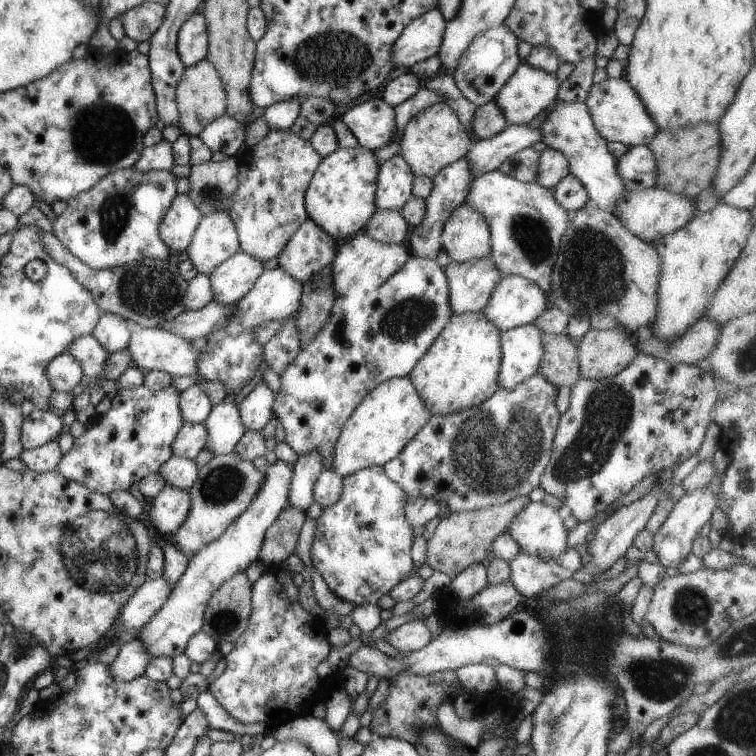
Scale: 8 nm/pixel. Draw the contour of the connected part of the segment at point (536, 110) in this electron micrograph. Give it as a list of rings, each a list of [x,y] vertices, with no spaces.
[[[520,63],[510,80],[500,88],[494,102],[504,115],[508,124],[526,124],[536,122],[544,115],[546,109],[556,101],[560,88],[560,80],[555,74],[548,74],[540,68],[532,68],[530,64]]]

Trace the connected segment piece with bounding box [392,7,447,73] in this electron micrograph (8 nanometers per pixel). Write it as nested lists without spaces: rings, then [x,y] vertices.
[[[438,7],[412,20],[404,28],[402,34],[400,34],[398,40],[394,43],[394,46],[392,46],[392,64],[394,64],[394,70],[398,73],[398,69],[403,67],[410,71],[414,64],[436,56],[444,38],[446,22],[447,20],[442,16],[442,12],[440,12],[440,8]]]

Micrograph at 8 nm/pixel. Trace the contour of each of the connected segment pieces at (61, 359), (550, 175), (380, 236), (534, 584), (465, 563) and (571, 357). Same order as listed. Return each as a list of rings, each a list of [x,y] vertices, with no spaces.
[[[63,352],[48,363],[46,376],[54,390],[70,392],[84,378],[84,372],[82,365],[73,354]]]
[[[548,147],[541,152],[536,170],[536,184],[554,190],[556,184],[568,173],[568,158],[562,152]]]
[[[383,210],[374,213],[364,232],[370,240],[378,240],[382,244],[402,244],[408,239],[410,226],[401,210]]]
[[[568,548],[556,560],[542,560],[538,556],[518,553],[509,561],[510,580],[522,596],[538,597],[544,590],[552,588],[566,578],[577,577],[582,568],[580,554]]]
[[[528,495],[519,496],[504,504],[450,514],[447,518],[440,520],[432,537],[427,540],[426,564],[432,568],[433,572],[442,572],[453,578],[471,564],[481,563],[491,551],[494,539],[504,531],[508,531],[512,520],[530,502]]]
[[[542,332],[542,344],[544,356],[538,374],[558,389],[560,386],[572,389],[581,379],[577,340],[565,334]]]

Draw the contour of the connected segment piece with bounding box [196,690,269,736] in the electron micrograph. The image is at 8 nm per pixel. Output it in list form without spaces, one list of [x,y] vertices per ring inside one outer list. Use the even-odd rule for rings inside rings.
[[[208,690],[199,694],[196,700],[197,707],[206,714],[206,720],[208,720],[208,724],[210,724],[210,729],[232,732],[235,736],[243,736],[244,734],[257,736],[259,734],[266,735],[269,733],[266,724],[258,722],[254,724],[244,724],[238,722],[236,718],[222,708],[221,704]]]

